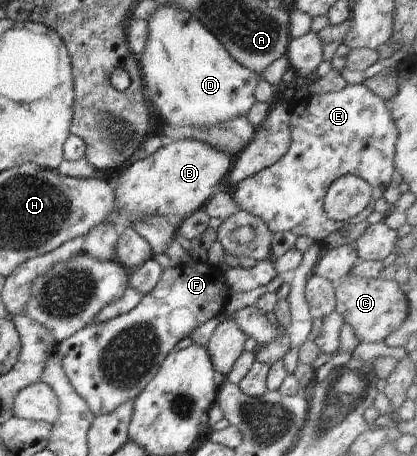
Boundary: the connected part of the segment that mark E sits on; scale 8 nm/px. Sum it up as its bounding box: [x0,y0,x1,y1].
[233,83,398,244]

